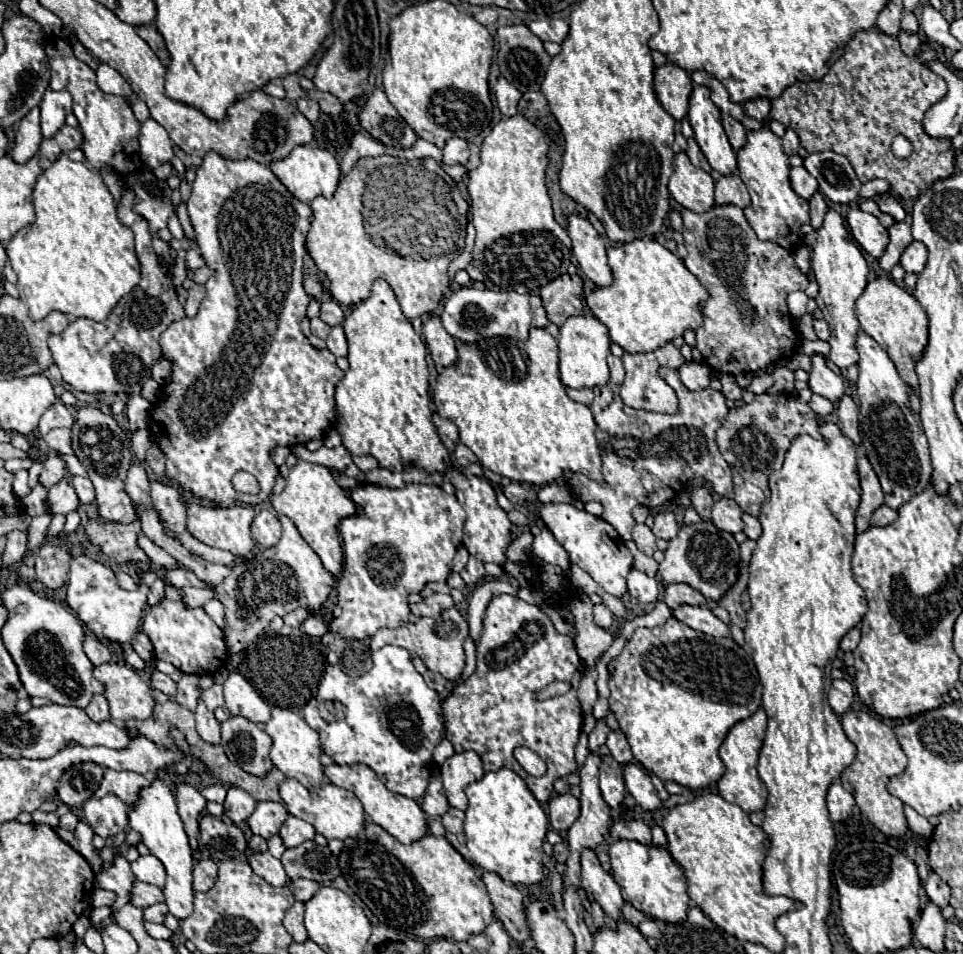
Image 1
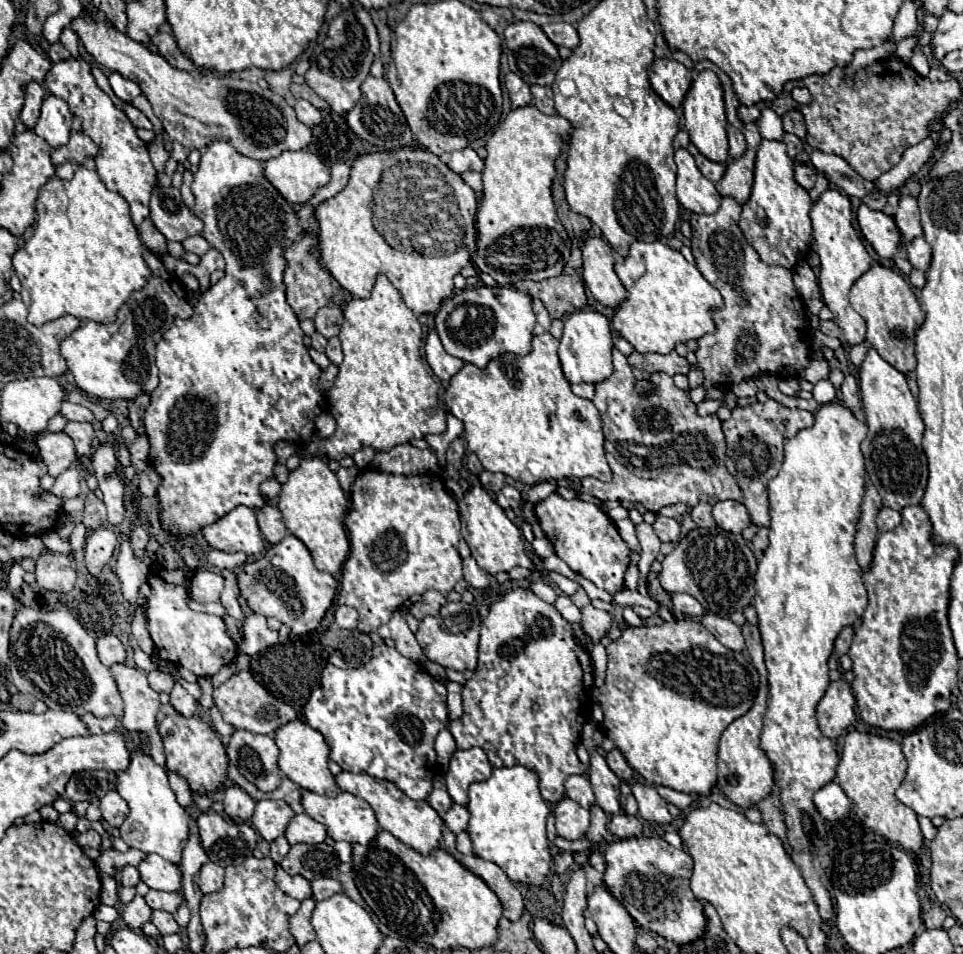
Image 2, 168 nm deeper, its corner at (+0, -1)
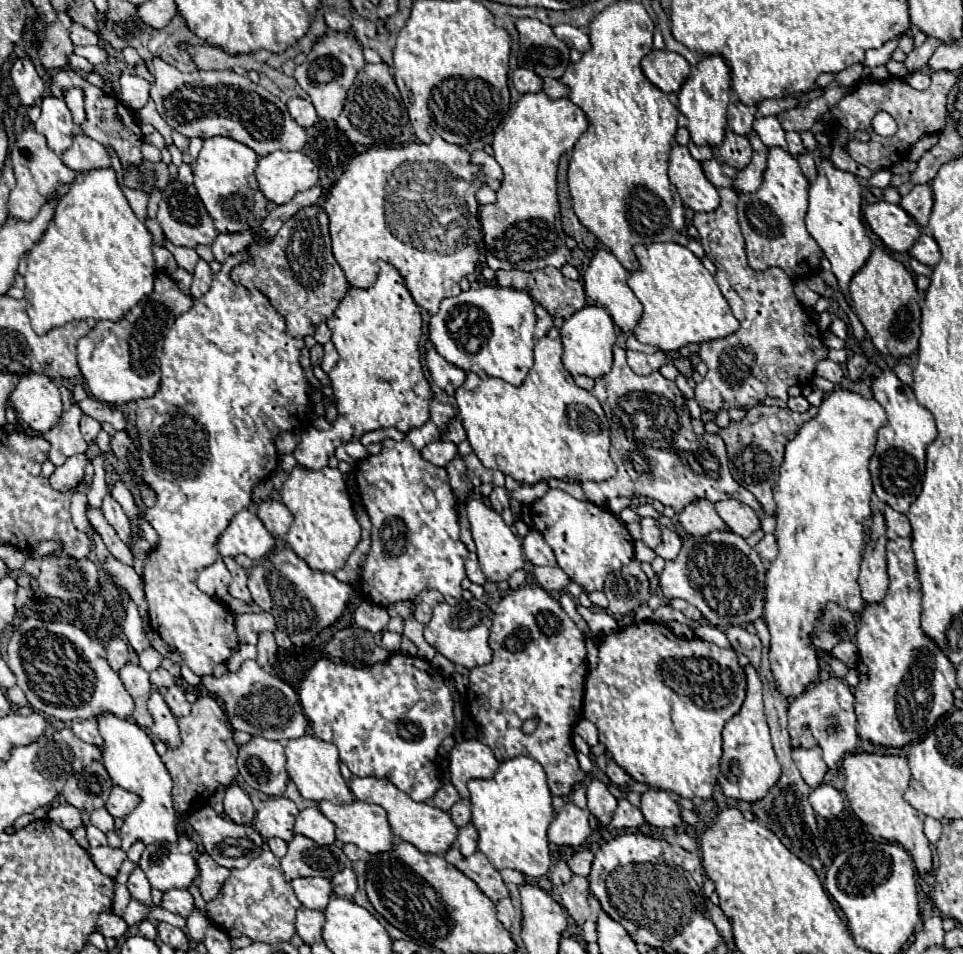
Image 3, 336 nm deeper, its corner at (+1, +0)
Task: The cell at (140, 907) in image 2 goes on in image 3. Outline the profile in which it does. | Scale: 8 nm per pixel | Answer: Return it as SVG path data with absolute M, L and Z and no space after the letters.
M136 867L136 869L132 871L130 879L128 879L128 891L130 891L132 899L140 901L140 903L146 905L146 907L154 907L154 903L152 903L152 895L150 895L150 889L152 889L152 887L150 887L146 875L142 873L140 867Z

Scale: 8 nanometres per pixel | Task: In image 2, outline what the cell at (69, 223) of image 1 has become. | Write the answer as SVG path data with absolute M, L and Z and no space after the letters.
M77 166L73 180L51 178L37 198L37 230L13 256L13 268L23 286L23 302L29 308L29 322L43 326L45 322L61 316L75 316L79 320L93 320L99 324L111 324L117 318L117 310L127 302L131 292L141 290L151 276L147 262L143 260L145 244L131 220L127 200L107 190L97 170Z

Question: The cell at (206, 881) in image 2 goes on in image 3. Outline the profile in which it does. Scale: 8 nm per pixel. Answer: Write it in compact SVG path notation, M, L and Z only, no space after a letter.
M200 853L198 869L200 869L200 893L202 893L204 901L212 901L218 895L226 877L230 875L230 871L216 865L208 853Z

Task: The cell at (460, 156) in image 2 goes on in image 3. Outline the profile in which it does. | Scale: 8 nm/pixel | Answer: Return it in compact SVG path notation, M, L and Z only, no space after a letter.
M472 151L472 163L476 163L480 167L480 171L484 173L484 181L496 191L502 181L502 169L494 161L494 157L484 151Z

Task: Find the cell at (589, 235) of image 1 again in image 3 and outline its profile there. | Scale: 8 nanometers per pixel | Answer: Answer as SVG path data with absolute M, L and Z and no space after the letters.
M598 249L594 253L588 269L584 271L584 291L592 301L596 301L608 309L610 317L620 325L620 329L632 331L642 315L642 303L636 299L632 289L626 285L626 277L628 277L628 271L620 265L620 261L610 251Z

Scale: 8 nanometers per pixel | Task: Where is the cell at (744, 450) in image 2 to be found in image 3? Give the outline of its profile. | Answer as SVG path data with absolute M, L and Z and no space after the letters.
M756 405L746 411L746 417L742 421L730 421L728 427L718 431L718 435L726 443L732 477L760 501L766 517L772 517L776 513L776 503L772 499L772 485L776 483L778 469L784 461L784 445L788 443L790 437L798 433L802 423L804 419L800 417L800 413L794 413L788 407L780 409L780 407Z

